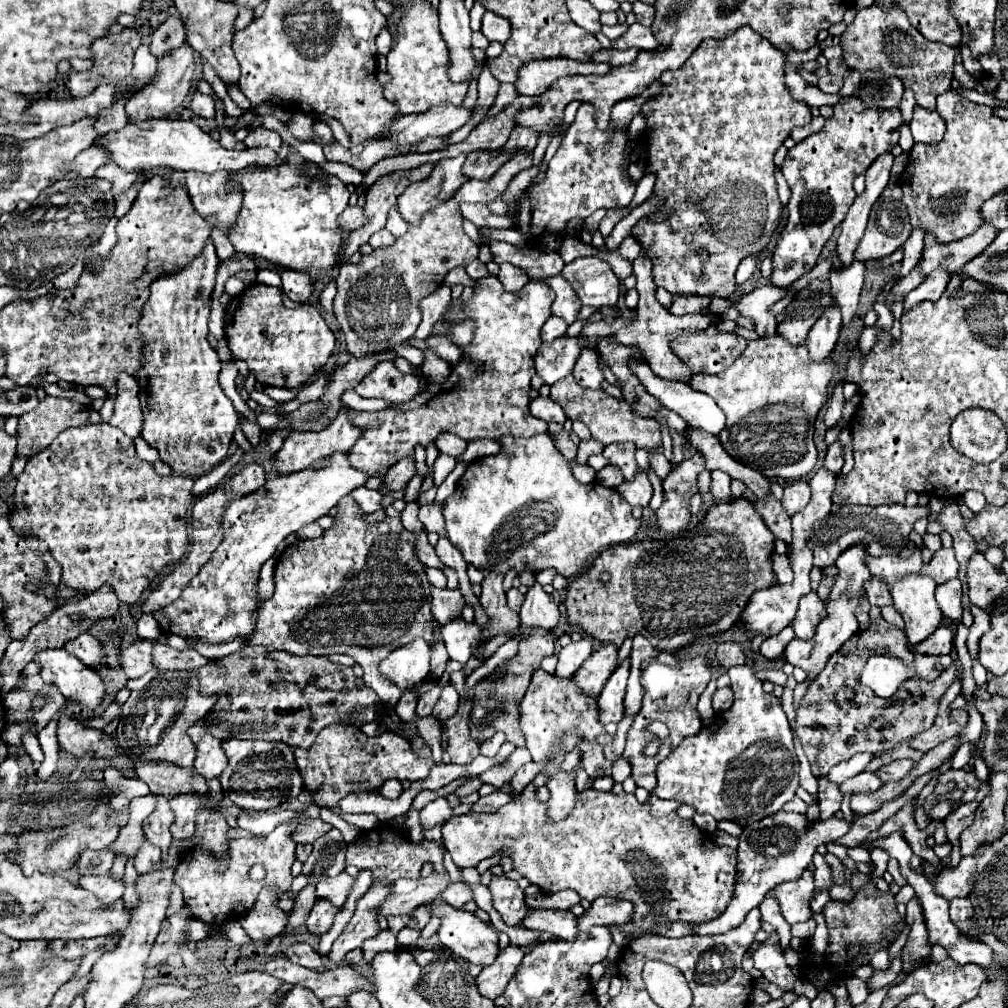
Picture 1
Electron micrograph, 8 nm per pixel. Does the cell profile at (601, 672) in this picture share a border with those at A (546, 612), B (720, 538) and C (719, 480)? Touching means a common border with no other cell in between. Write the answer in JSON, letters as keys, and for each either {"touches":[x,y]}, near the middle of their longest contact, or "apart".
{"A":"apart","B":{"touches":[610,641]},"C":"apart"}

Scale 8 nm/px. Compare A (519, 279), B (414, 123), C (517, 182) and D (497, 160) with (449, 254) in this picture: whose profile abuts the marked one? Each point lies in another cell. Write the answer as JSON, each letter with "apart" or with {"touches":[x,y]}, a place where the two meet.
{"A":"apart","B":"apart","C":{"touches":[516,174]},"D":{"touches":[494,173]}}

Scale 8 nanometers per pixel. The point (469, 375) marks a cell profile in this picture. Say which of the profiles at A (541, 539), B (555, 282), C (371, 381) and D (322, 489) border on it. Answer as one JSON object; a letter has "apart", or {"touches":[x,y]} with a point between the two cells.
{"A":{"touches":[522,437]},"B":{"touches":[553,294]},"C":{"touches":[414,397]},"D":{"touches":[356,466]}}

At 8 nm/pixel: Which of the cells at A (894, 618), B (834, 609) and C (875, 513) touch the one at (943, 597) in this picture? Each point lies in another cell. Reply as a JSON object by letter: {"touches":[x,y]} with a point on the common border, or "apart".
{"A":"apart","B":"apart","C":"apart"}

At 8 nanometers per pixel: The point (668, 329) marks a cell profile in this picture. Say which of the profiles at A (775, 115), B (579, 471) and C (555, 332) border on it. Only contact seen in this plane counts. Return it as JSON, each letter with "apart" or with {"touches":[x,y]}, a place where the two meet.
{"A":{"touches":[651,267]},"B":"apart","C":"apart"}

